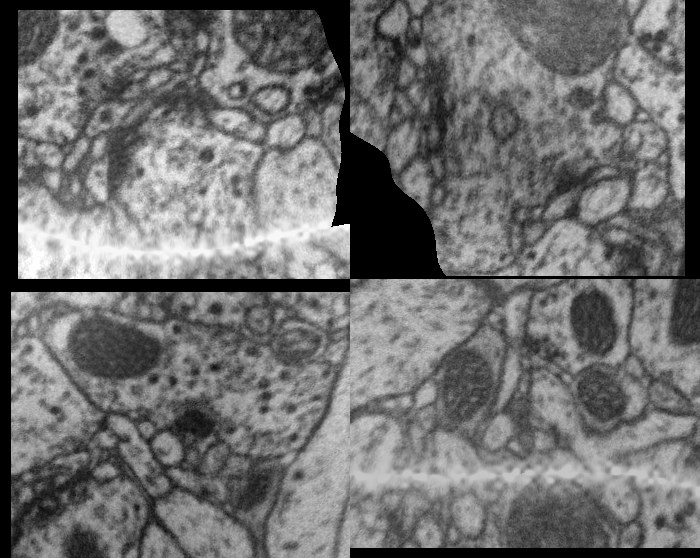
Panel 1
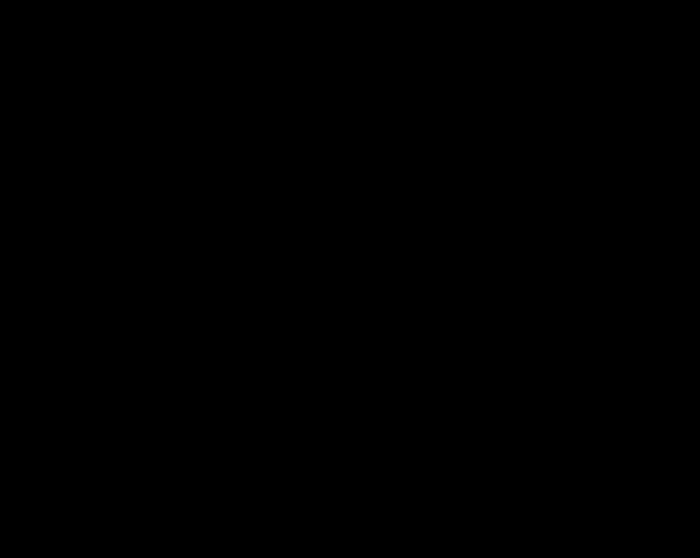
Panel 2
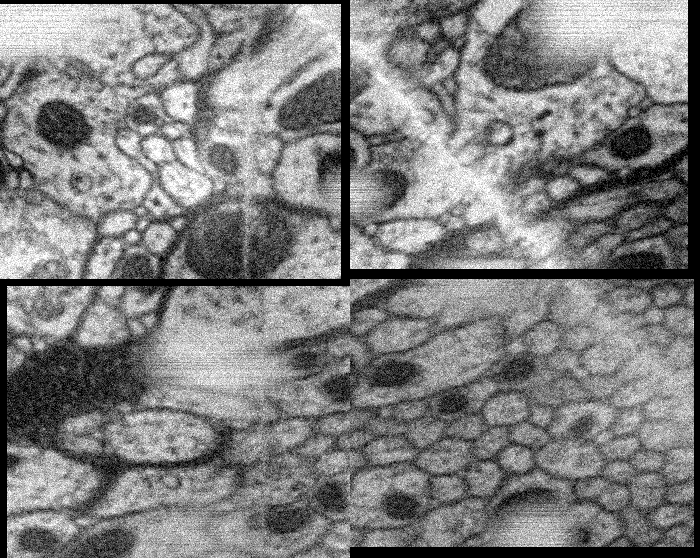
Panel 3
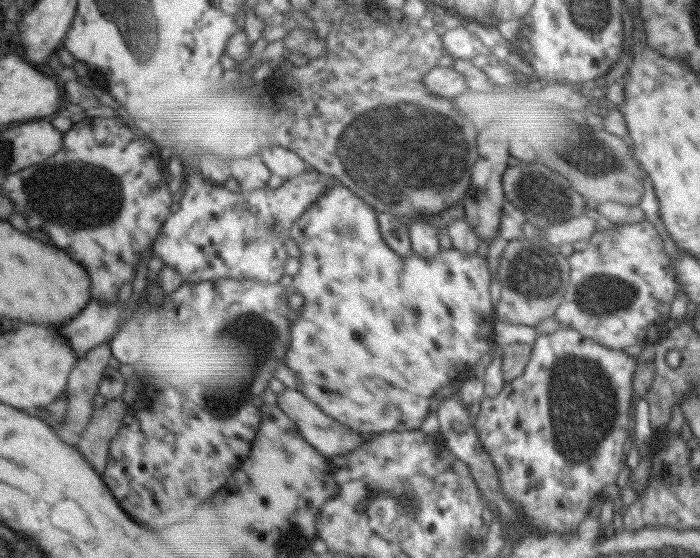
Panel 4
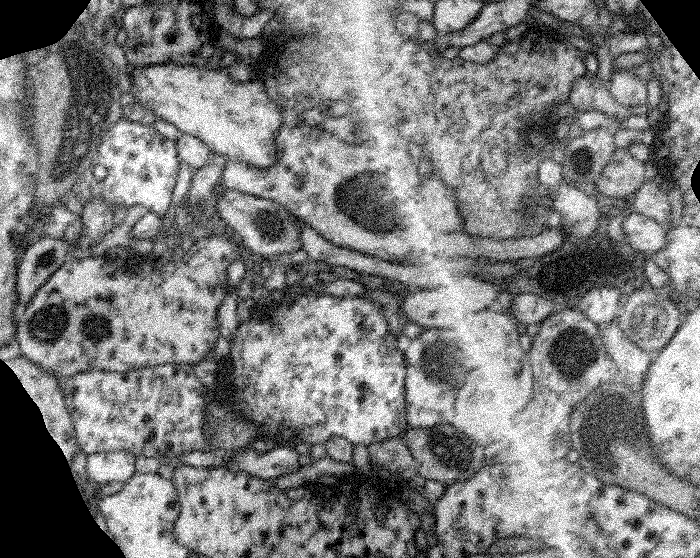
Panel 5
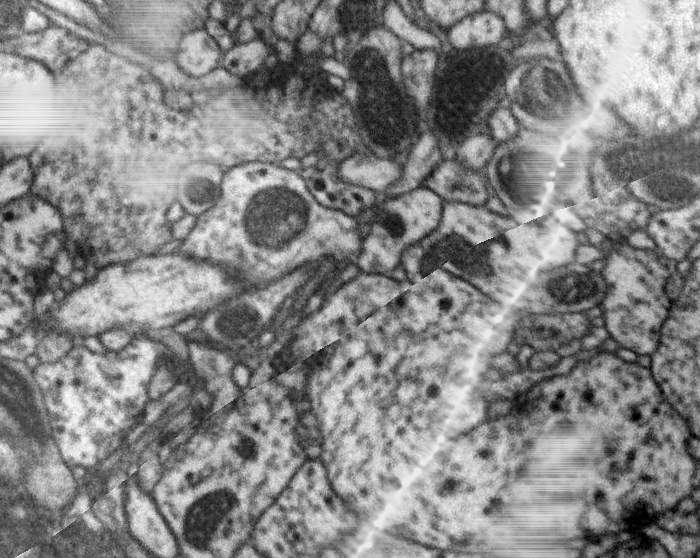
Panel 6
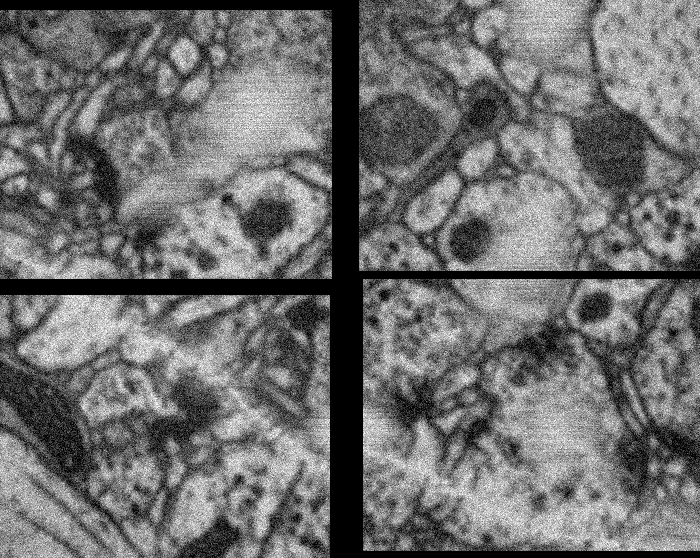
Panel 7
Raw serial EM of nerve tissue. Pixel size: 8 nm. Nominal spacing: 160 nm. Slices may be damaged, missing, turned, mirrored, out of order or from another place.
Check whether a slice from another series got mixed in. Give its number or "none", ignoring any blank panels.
3

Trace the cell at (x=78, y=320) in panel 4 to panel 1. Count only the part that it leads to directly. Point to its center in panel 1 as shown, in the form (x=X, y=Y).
(x=135, y=450)

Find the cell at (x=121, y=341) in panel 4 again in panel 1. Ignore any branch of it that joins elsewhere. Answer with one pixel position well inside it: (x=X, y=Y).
(x=167, y=446)

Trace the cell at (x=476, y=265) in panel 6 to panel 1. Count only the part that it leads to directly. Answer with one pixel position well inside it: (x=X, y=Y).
(x=552, y=400)

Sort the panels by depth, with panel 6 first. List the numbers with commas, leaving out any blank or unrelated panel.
6, 5, 7, 1, 4

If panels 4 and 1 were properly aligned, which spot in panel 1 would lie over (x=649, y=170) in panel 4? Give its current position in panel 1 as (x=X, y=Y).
(x=460, y=336)

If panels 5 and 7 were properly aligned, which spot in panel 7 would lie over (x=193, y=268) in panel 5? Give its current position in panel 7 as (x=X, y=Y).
(x=229, y=413)

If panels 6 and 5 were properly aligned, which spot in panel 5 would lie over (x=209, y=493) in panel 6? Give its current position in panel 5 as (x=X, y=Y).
(x=91, y=308)

